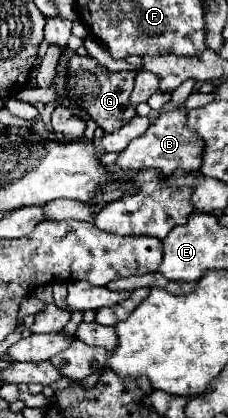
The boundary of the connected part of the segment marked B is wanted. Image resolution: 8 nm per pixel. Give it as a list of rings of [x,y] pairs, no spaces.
[[[178,108],[178,110],[162,112],[154,120],[154,124],[146,130],[144,136],[140,136],[138,140],[132,140],[118,154],[116,166],[122,170],[152,168],[152,170],[158,170],[162,176],[170,176],[178,168],[182,172],[196,172],[202,162],[200,154],[202,154],[202,140],[198,140],[198,136],[194,136],[194,132],[186,128],[186,108]]]

